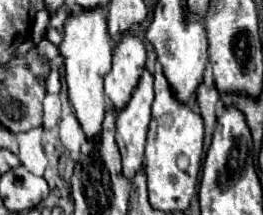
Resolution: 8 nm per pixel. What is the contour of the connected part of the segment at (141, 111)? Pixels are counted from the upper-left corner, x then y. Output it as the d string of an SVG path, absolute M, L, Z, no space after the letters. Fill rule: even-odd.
M149 71L143 73L131 101L117 117L115 141L123 157L123 175L133 179L143 169L143 151L147 143L147 131L151 121L153 103L153 77Z

